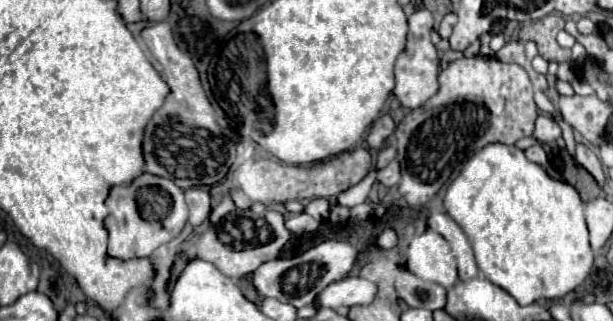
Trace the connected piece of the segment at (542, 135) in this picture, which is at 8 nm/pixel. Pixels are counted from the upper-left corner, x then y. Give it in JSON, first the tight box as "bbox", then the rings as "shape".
{"bbox":[534,116,562,142],"shape":[[[538,116],[538,120],[536,120],[536,132],[534,132],[534,138],[538,140],[538,142],[554,142],[558,136],[562,134],[562,130],[560,130],[560,126],[558,126],[558,122],[554,120],[554,118],[550,118],[550,116]]]}

